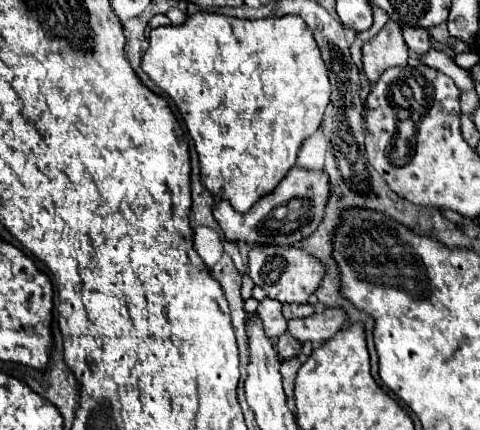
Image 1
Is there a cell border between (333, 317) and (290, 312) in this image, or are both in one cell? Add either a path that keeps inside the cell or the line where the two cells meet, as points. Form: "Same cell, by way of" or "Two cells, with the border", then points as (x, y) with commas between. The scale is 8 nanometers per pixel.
Two cells, with the border (288, 321), (311, 316), (311, 314), (314, 314), (316, 312), (317, 307)

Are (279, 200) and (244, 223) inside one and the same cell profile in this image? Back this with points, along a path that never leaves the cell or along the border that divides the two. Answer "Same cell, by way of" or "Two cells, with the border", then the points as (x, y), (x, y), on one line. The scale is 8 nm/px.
Same cell, by way of (267, 208)

